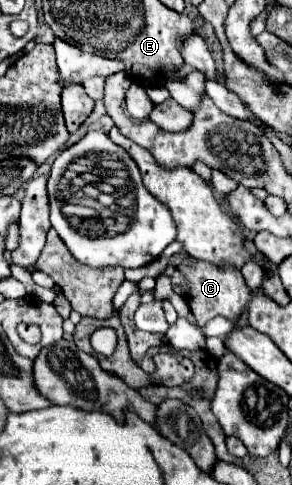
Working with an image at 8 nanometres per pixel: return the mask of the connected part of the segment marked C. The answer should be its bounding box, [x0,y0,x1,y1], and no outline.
[177,257,251,327]

